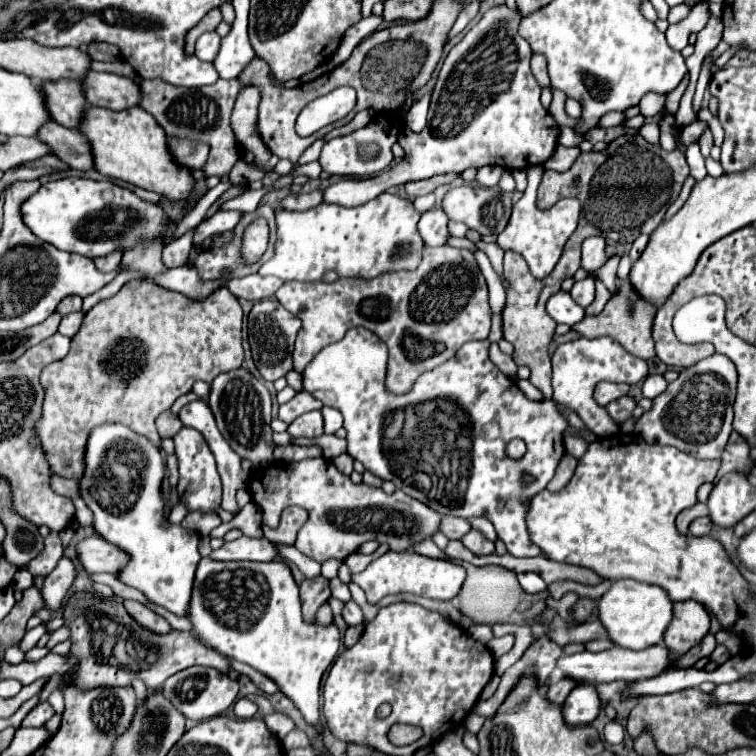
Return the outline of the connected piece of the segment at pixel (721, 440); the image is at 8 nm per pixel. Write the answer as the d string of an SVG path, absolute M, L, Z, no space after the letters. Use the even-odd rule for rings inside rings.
M715 353L693 367L687 367L679 373L679 377L667 385L667 389L653 399L651 411L643 413L635 423L635 433L639 433L647 443L655 445L671 445L683 453L689 453L697 459L719 459L729 435L731 435L731 421L733 421L733 401L737 395L737 371L731 359L721 353Z

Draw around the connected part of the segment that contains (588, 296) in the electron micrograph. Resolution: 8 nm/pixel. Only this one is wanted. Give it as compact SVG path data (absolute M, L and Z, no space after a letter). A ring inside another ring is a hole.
M585 277L577 281L569 293L581 307L587 307L595 299L595 281L591 277Z

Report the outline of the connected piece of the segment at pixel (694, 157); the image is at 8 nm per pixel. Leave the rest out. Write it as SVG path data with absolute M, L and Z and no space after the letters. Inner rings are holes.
M697 141L687 147L687 163L689 163L691 175L693 175L697 181L707 175L707 171L705 171L705 159L703 159L703 155L701 155Z

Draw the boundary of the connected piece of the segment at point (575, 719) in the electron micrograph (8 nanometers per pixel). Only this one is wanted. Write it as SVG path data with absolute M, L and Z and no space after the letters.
M575 687L563 703L563 717L569 725L587 725L601 711L601 701L595 687Z

